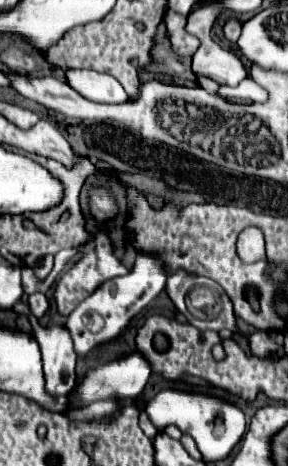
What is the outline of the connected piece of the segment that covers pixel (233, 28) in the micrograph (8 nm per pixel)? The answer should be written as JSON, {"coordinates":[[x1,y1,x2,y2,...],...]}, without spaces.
{"coordinates":[[229,18,227,22,225,22,225,28,223,28,223,32,225,32,225,38,229,40,229,42,235,42,237,38,239,38,239,34,241,34,241,22,237,20,237,18]]}

